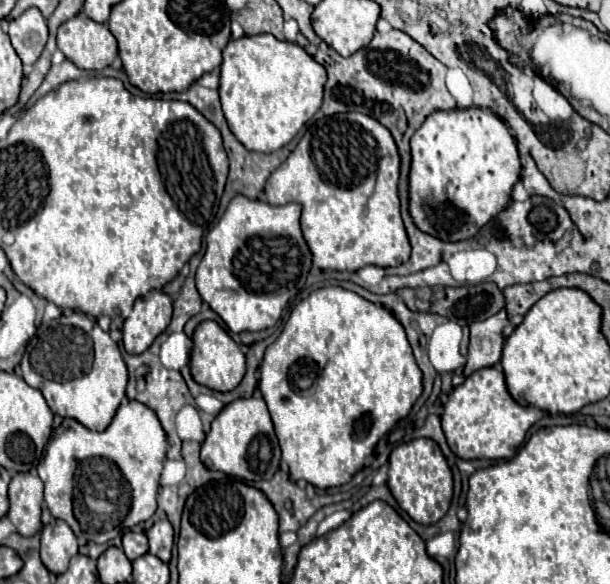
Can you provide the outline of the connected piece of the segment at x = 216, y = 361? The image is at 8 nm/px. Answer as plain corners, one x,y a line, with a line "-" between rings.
204,320
192,334
192,354
190,354
190,374
192,378
216,392
230,392
234,390
246,372
246,358
240,346
230,338
230,334
216,324
214,320

